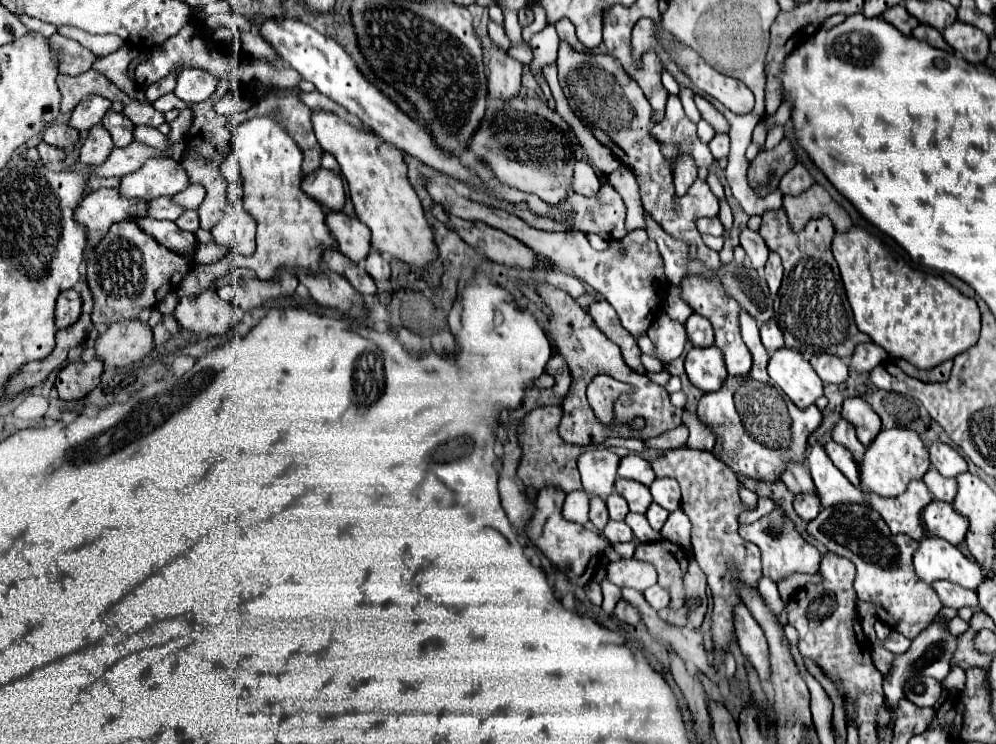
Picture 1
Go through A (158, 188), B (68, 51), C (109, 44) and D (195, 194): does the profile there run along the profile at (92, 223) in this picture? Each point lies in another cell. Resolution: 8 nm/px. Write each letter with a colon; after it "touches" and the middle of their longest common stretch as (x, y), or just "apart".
A: touches (130, 198)
B: apart
C: apart
D: apart

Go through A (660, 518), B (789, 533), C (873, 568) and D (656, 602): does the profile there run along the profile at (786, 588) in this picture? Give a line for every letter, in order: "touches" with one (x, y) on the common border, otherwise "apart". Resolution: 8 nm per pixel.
A: apart
B: touches (798, 572)
C: apart
D: apart

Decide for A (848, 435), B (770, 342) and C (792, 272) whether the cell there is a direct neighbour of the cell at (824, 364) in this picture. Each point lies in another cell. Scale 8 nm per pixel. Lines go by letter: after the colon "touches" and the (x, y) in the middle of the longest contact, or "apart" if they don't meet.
A: apart
B: apart
C: touches (830, 354)

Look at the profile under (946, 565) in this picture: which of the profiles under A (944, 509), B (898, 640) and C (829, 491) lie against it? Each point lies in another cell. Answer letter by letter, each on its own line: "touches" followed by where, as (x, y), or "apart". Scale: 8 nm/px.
A: touches (942, 538)
B: apart
C: apart

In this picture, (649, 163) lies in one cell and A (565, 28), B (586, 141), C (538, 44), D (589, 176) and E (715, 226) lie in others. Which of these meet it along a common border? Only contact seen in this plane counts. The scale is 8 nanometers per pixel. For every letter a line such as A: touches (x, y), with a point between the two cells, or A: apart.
A: touches (572, 47)
B: touches (582, 120)
C: touches (557, 51)
D: apart
E: touches (700, 218)

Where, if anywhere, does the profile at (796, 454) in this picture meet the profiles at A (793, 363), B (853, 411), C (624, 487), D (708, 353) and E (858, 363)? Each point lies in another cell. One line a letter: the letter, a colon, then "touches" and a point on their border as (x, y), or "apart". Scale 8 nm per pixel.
A: touches (795, 404)
B: apart
C: apart
D: touches (713, 391)
E: apart

